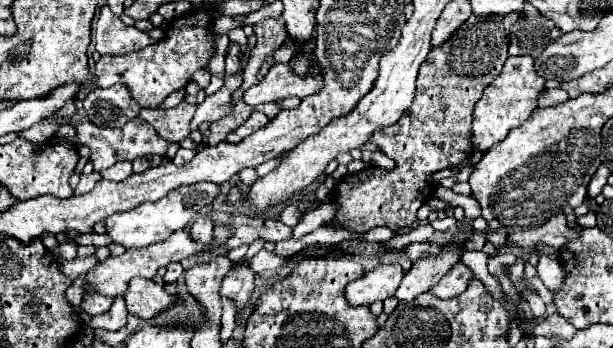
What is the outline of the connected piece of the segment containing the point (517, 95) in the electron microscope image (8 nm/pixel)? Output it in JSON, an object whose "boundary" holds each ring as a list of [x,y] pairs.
{"boundary":[[[509,56],[501,74],[487,86],[483,96],[473,108],[473,146],[477,152],[485,152],[499,144],[509,130],[521,126],[537,108],[537,96],[545,90],[545,78],[535,72],[535,58]]]}

